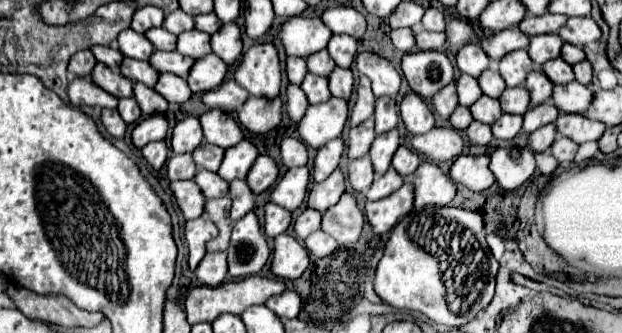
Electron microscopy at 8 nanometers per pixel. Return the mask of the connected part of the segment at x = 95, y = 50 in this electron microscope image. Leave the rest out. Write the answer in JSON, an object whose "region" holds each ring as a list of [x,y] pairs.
{"region":[[[92,46],[90,50],[96,56],[96,60],[102,62],[102,64],[106,64],[108,68],[112,68],[112,70],[118,70],[120,68],[120,62],[124,58],[120,50],[114,50],[110,46]]]}

